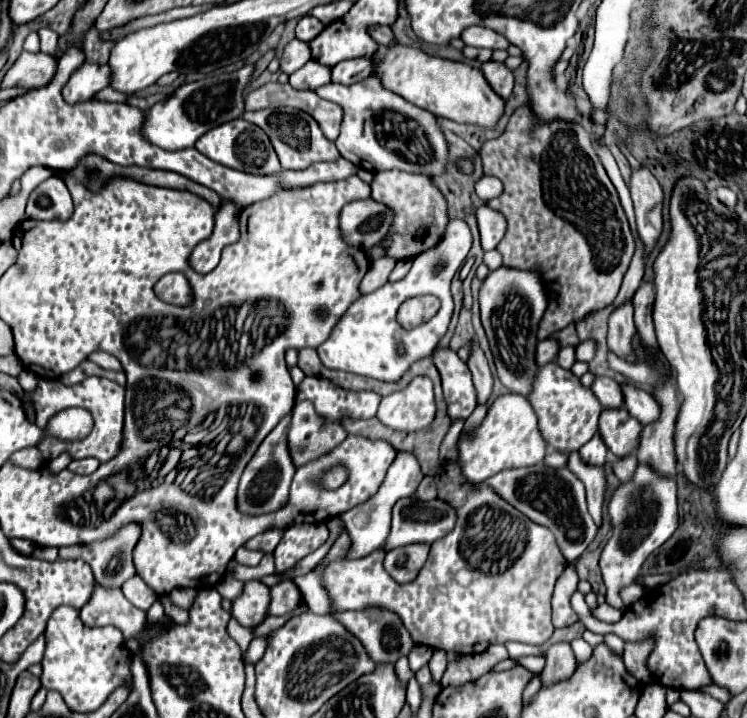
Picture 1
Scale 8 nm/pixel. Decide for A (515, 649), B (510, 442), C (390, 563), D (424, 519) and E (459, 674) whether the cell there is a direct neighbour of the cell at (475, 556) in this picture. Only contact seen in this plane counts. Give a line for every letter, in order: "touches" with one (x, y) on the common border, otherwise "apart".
A: touches (521, 642)
B: touches (462, 473)
C: touches (407, 581)
D: touches (456, 518)
E: touches (484, 650)

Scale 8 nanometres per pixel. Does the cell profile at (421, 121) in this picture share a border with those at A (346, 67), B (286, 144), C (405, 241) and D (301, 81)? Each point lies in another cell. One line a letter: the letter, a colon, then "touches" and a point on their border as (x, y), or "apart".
A: touches (352, 83)
B: touches (336, 149)
C: touches (403, 171)
D: touches (323, 85)

